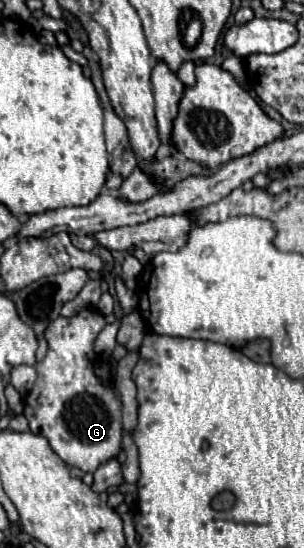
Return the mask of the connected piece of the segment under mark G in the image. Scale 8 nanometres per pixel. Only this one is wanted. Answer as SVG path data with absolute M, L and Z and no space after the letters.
M81 311L73 317L57 317L47 329L45 339L49 345L49 351L41 363L35 365L37 369L37 381L33 389L25 397L25 417L29 421L29 427L33 433L43 435L49 439L51 449L71 467L79 467L85 473L93 473L101 463L117 457L121 451L121 401L111 387L103 387L95 373L95 353L93 353L93 341L105 327L105 319L97 311Z

